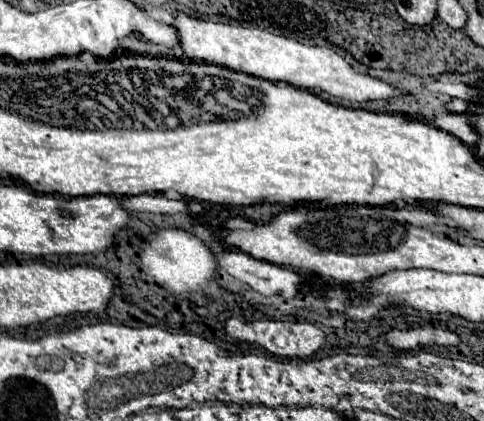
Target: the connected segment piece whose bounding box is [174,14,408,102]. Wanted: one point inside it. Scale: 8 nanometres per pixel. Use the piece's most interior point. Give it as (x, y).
(276, 58)

